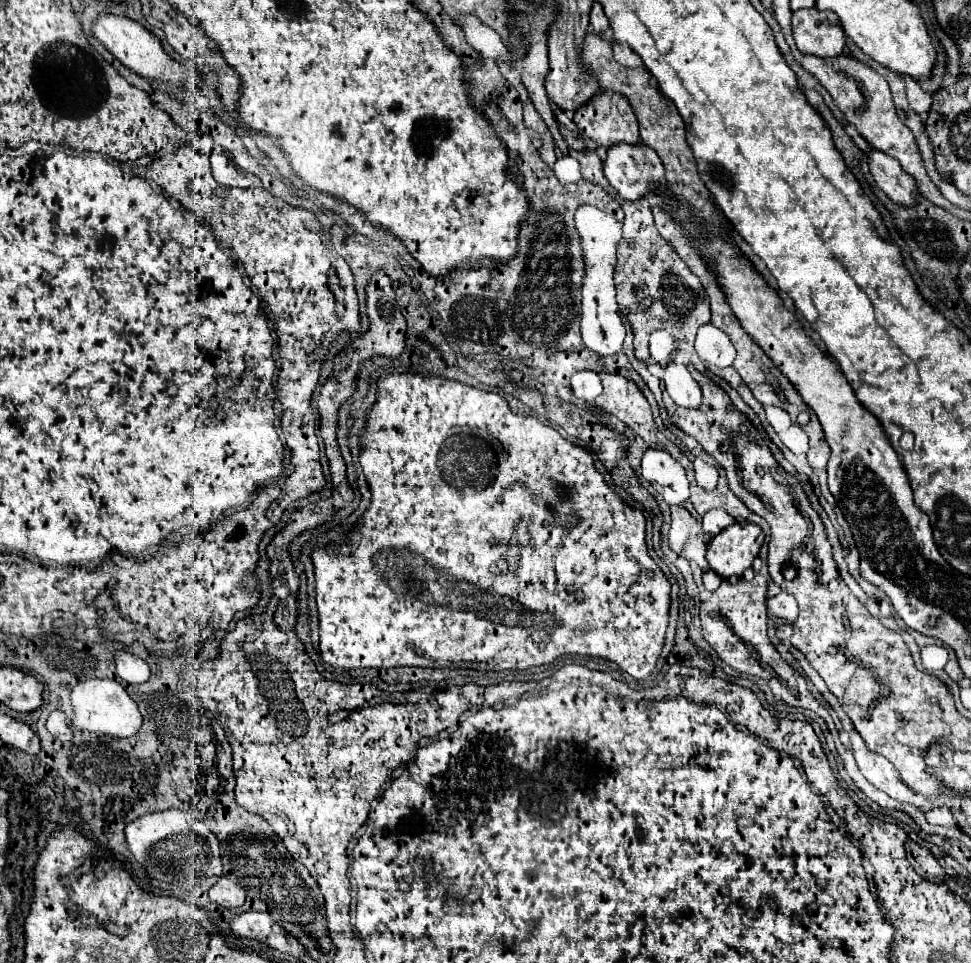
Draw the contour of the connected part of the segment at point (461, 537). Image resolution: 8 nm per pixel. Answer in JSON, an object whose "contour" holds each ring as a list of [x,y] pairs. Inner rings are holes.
{"contour":[[[385,374],[377,380],[377,400],[371,406],[371,410],[367,412],[365,418],[365,428],[359,434],[361,440],[361,454],[359,454],[359,462],[363,468],[363,476],[369,484],[369,492],[371,492],[371,504],[367,508],[367,512],[357,520],[357,524],[353,526],[351,534],[347,534],[347,540],[343,540],[339,546],[331,548],[315,548],[311,550],[311,562],[313,562],[313,570],[315,570],[315,600],[317,600],[317,612],[319,612],[319,652],[325,664],[337,666],[337,668],[374,668],[389,669],[403,666],[409,667],[429,667],[429,668],[466,668],[476,669],[479,671],[495,671],[501,672],[504,670],[527,670],[531,666],[541,666],[541,664],[551,664],[555,658],[563,656],[563,654],[579,654],[579,656],[599,657],[605,660],[615,662],[619,668],[623,668],[627,674],[631,674],[637,680],[645,680],[655,664],[657,658],[661,656],[663,644],[665,644],[665,630],[669,624],[669,606],[671,606],[671,582],[667,580],[667,576],[663,574],[663,570],[657,566],[657,562],[647,554],[647,546],[645,546],[645,516],[641,510],[631,508],[627,502],[623,502],[603,480],[603,476],[597,472],[595,464],[593,464],[593,456],[565,440],[557,430],[553,430],[551,426],[545,426],[543,422],[539,422],[535,416],[517,416],[511,412],[511,408],[507,406],[505,398],[499,396],[497,392],[485,392],[455,380],[445,380],[433,374]],[[513,554],[521,554],[517,566],[511,564],[513,562]]]}

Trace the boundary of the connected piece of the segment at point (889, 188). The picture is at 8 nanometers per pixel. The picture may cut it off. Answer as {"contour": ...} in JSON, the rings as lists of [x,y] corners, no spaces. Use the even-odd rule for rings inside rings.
{"contour":[[[873,150],[869,154],[869,168],[877,182],[877,186],[897,204],[911,206],[917,204],[917,184],[913,176],[909,176],[897,160],[891,160],[891,156]]]}

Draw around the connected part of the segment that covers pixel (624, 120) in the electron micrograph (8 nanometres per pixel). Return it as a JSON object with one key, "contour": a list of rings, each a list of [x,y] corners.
{"contour":[[[599,92],[583,108],[577,108],[573,122],[585,138],[595,140],[599,146],[609,148],[617,142],[639,142],[639,126],[631,104],[615,92]]]}

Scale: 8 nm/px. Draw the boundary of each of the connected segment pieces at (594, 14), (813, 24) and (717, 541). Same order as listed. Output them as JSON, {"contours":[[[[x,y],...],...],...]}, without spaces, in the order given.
{"contours":[[[[593,2],[593,8],[591,8],[591,16],[589,18],[591,18],[591,26],[593,26],[593,30],[597,34],[603,34],[609,28],[609,20],[607,20],[603,8],[597,2]]],[[[817,8],[793,12],[793,36],[803,54],[821,58],[843,54],[847,44],[839,18],[833,12],[819,12]]],[[[735,522],[735,524],[731,524],[729,528],[721,530],[707,546],[709,568],[715,570],[725,580],[729,576],[743,576],[743,572],[747,568],[751,568],[753,560],[757,558],[761,546],[763,546],[763,538],[765,538],[763,530],[757,524],[753,524],[753,522]]]]}

